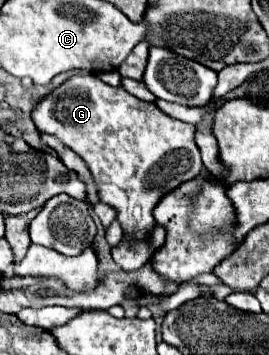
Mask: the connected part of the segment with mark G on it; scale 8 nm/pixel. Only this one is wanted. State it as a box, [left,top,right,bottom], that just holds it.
[31,74,203,240]

